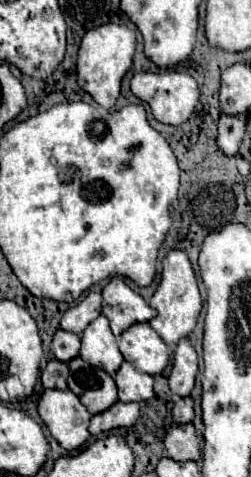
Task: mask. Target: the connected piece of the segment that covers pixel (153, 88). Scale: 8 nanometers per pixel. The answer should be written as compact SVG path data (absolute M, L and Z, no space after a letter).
M138 72L138 74L134 74L130 88L136 98L150 104L156 120L160 120L164 124L174 124L174 126L184 124L192 116L192 112L200 100L198 82L190 74L184 74L184 72Z

